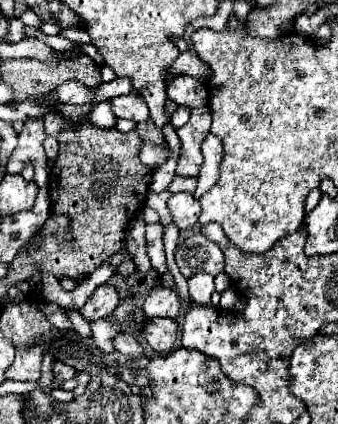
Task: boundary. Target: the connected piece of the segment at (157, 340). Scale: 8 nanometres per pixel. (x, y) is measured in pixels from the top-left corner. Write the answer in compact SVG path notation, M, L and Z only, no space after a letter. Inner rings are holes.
M153 318L145 322L143 328L145 340L149 342L149 346L159 352L159 354L167 354L173 350L175 346L175 338L177 338L177 322L171 318Z

